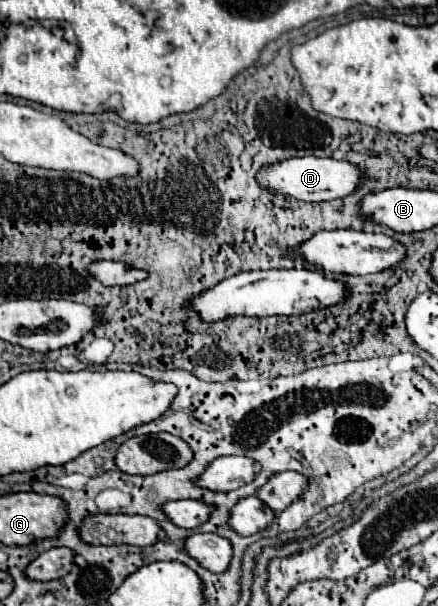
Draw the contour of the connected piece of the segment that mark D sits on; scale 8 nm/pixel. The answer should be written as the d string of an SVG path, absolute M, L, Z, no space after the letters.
M297 157L287 159L275 165L267 165L257 173L259 183L269 187L275 193L285 193L291 197L297 197L299 201L331 201L351 195L359 183L363 181L365 171L349 161L337 161L337 159L321 159L321 157Z

